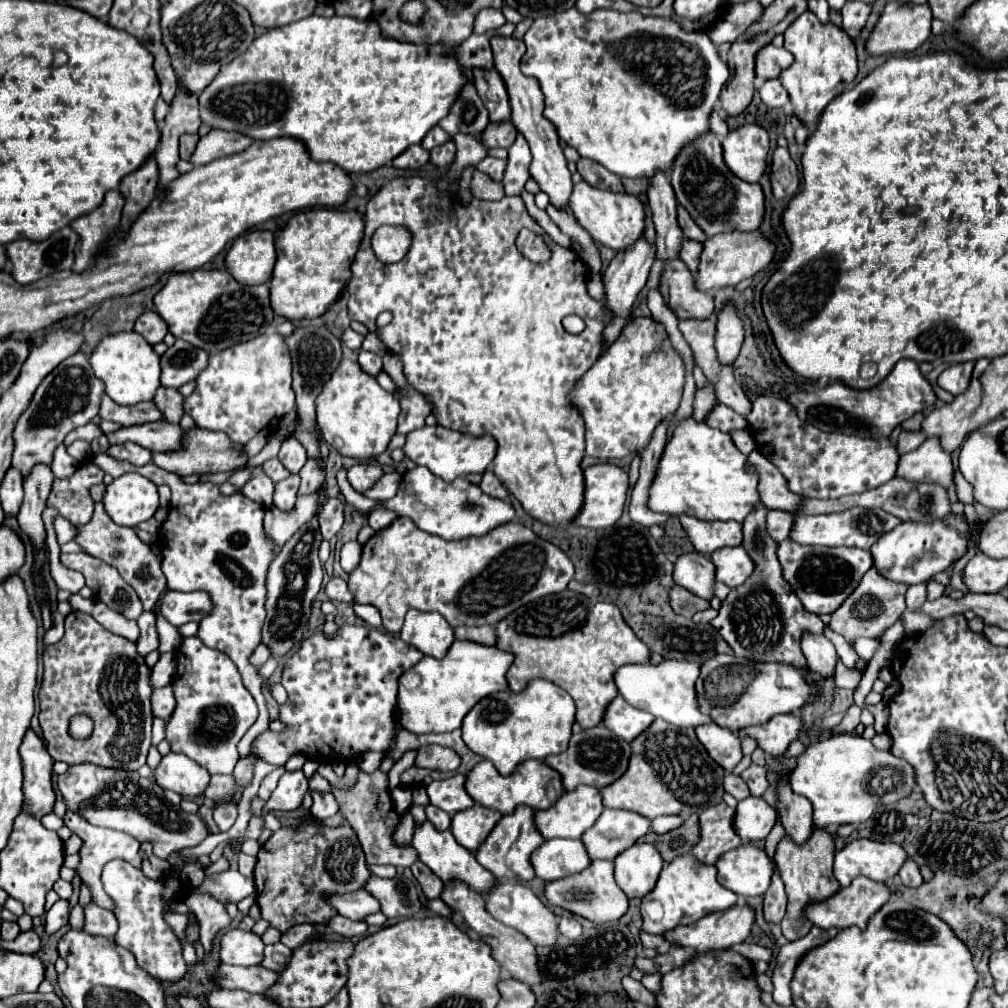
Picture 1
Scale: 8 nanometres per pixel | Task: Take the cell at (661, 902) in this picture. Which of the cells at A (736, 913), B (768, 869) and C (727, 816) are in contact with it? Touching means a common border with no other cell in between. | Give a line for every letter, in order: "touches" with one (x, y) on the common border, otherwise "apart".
A: touches (702, 917)
B: touches (724, 885)
C: touches (701, 860)

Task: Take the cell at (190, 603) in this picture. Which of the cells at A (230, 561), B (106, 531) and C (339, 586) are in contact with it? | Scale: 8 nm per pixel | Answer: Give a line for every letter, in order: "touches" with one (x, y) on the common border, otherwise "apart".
A: touches (198, 590)
B: touches (160, 596)
C: apart

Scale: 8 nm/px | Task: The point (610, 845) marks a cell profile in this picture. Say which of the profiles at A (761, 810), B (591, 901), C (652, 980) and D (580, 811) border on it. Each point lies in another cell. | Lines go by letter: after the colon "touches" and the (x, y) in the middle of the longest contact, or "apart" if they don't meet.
A: apart
B: touches (602, 859)
C: apart
D: touches (594, 824)

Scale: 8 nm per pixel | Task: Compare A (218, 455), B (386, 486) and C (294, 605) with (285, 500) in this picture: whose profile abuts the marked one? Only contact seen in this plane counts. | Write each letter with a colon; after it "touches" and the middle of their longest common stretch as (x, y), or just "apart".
A: apart
B: apart
C: apart

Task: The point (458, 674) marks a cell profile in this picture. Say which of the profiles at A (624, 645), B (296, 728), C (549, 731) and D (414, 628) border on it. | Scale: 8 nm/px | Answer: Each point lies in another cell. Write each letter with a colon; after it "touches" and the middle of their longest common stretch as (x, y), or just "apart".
A: touches (510, 665)
B: touches (397, 692)
C: touches (479, 701)
D: touches (443, 656)

